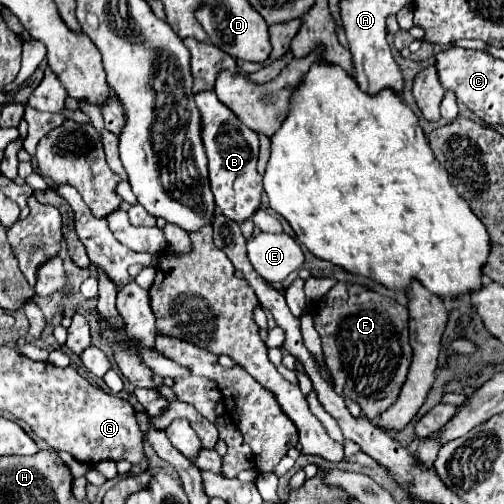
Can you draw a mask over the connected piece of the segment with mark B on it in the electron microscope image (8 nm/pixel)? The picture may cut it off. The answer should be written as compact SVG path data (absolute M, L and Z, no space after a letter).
M204 91L196 95L196 105L202 113L202 139L208 153L210 187L216 197L216 205L224 217L242 223L252 219L262 203L262 175L256 171L258 161L258 135L242 125L238 117L218 101L214 91Z

